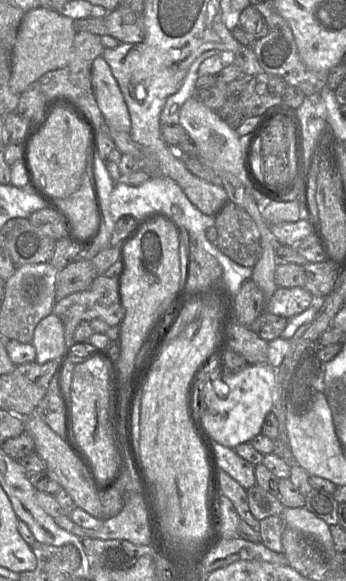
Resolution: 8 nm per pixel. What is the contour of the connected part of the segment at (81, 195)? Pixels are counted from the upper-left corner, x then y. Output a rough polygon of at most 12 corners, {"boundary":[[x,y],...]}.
{"boundary":[[87,172],[68,198],[57,199],[74,237],[90,240],[99,221]]}

